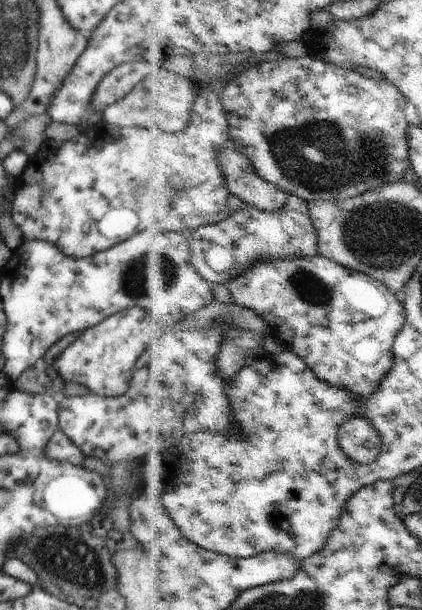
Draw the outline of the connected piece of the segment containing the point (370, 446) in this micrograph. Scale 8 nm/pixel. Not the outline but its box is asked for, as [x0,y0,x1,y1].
[339,417,383,464]

